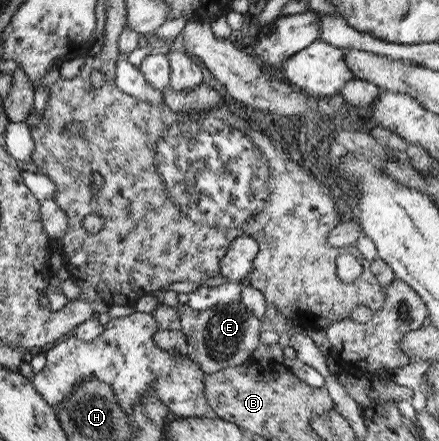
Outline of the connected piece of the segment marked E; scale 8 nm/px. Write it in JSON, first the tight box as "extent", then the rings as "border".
{"extent":[177,299,263,375],"border":[[[240,299],[235,303],[218,305],[213,310],[194,311],[187,304],[177,309],[180,317],[180,330],[186,335],[184,354],[208,375],[219,369],[226,369],[250,359],[254,348],[259,344],[258,334],[263,329],[262,323],[254,314],[248,312],[244,306],[238,306]]]}

